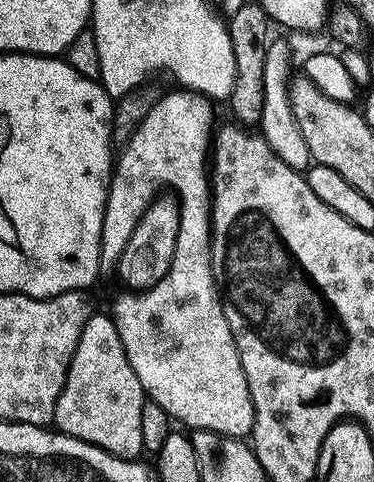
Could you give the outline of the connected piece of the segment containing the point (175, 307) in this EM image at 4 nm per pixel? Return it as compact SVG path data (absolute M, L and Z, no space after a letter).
M193 92L177 93L167 93L158 101L148 120L140 124L136 136L132 136L128 148L121 151L117 159L104 216L102 268L106 272L117 271L118 261L129 249L142 222L149 217L152 204L157 199L164 200L173 195L177 205L175 213L182 219L182 224L175 234L176 254L171 271L148 291L123 293L122 302L115 304L112 317L118 325L120 340L124 340L132 369L136 376L140 376L140 384L146 389L146 397L153 405L155 402L168 417L190 426L191 431L207 430L246 440L254 432L254 405L248 380L244 376L242 357L236 348L232 328L228 328L220 297L220 283L210 255L212 174L208 169L208 159L212 154L212 135L216 130L215 103Z

